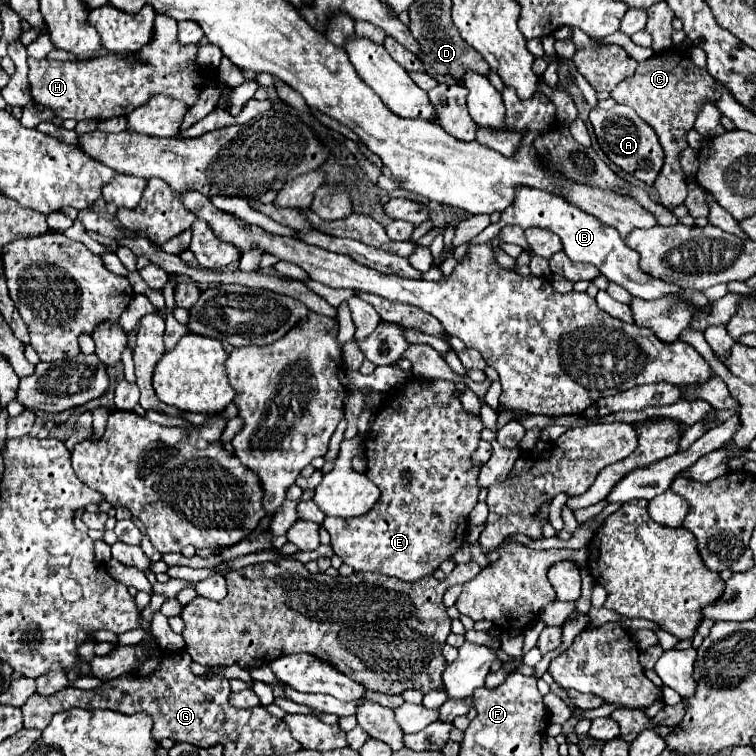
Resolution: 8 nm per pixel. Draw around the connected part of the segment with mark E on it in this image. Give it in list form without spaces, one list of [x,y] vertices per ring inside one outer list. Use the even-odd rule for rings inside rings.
[[[409,378],[407,382],[391,388],[385,398],[393,398],[385,408],[375,414],[369,434],[363,438],[367,476],[379,486],[381,498],[375,508],[359,518],[331,518],[327,516],[323,528],[331,536],[333,552],[359,572],[379,572],[395,576],[405,582],[415,582],[431,576],[439,564],[453,556],[465,542],[467,516],[477,504],[477,474],[471,454],[481,440],[483,422],[479,416],[469,414],[455,396],[451,380],[425,380]]]

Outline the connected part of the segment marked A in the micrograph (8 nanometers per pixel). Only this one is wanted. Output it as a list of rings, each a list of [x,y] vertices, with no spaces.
[[[613,106],[607,112],[601,108],[593,108],[589,114],[589,120],[593,124],[593,130],[595,130],[595,136],[597,136],[601,150],[607,152],[607,158],[613,164],[617,164],[625,172],[633,174],[635,178],[643,180],[645,184],[655,182],[655,178],[659,176],[661,166],[663,166],[663,148],[657,140],[655,130],[645,120],[641,120],[633,108]]]

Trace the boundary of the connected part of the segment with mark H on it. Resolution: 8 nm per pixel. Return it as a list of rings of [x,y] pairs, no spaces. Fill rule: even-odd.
[[[165,14],[155,16],[155,36],[151,44],[147,44],[137,54],[109,54],[103,58],[95,58],[89,62],[59,62],[59,60],[35,60],[29,58],[29,86],[31,96],[37,104],[51,108],[55,116],[73,118],[73,120],[107,120],[115,116],[127,116],[131,108],[139,108],[155,94],[167,94],[177,100],[183,100],[189,108],[195,104],[201,88],[215,80],[213,70],[201,70],[195,62],[197,44],[183,46],[177,42],[177,22]]]

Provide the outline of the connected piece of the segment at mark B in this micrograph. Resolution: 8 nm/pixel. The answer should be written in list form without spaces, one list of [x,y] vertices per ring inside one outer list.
[[[519,188],[515,194],[515,204],[509,206],[503,214],[501,220],[495,224],[490,224],[481,234],[473,237],[470,242],[466,242],[455,249],[455,259],[459,259],[465,255],[469,244],[482,244],[495,238],[503,226],[507,224],[519,224],[521,228],[531,228],[531,226],[539,226],[539,228],[547,228],[551,232],[555,232],[561,242],[563,242],[563,250],[565,254],[573,260],[573,262],[589,262],[593,266],[597,266],[601,270],[601,274],[609,280],[615,282],[619,286],[623,286],[629,294],[643,298],[643,300],[655,300],[659,296],[667,296],[667,294],[677,294],[681,300],[685,300],[685,304],[691,306],[693,312],[709,312],[711,310],[711,300],[707,300],[707,296],[703,292],[695,292],[689,288],[679,288],[675,284],[667,284],[659,278],[653,278],[649,274],[645,274],[639,268],[639,254],[635,250],[631,250],[623,238],[619,236],[619,232],[611,226],[605,226],[601,220],[597,220],[595,216],[583,212],[581,208],[575,208],[571,202],[567,202],[561,196],[553,196],[549,192],[543,190],[535,190],[535,188]]]

